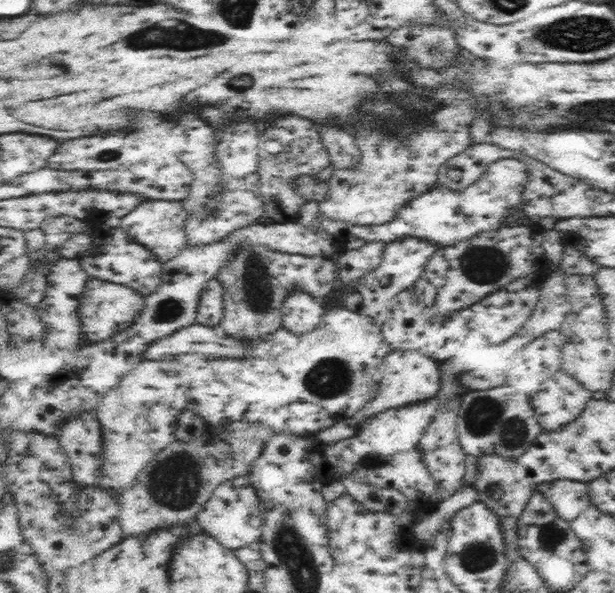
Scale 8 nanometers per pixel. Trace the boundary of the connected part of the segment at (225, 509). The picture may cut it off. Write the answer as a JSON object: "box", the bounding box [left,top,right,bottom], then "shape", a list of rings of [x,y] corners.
{"box":[196,477,263,549],"shape":[[[247,477],[223,481],[197,513],[196,525],[207,531],[207,534],[213,535],[226,549],[243,549],[245,545],[256,547],[263,529],[263,513],[259,513],[259,503],[256,489],[251,487],[251,481],[247,481]]]}

